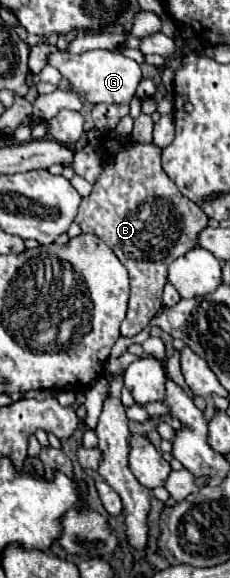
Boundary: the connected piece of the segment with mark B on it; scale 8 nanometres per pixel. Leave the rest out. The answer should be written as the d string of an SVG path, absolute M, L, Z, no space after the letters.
M109 137L101 145L107 149L103 171L93 185L89 197L81 201L75 223L83 233L97 235L113 249L125 265L131 279L131 299L121 335L141 333L149 321L161 311L161 295L167 283L167 267L177 257L197 247L199 233L207 227L207 215L185 199L169 175L161 167L161 147L155 143L135 141L127 137Z

